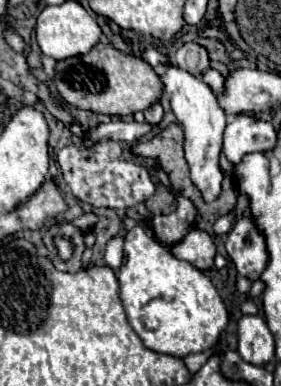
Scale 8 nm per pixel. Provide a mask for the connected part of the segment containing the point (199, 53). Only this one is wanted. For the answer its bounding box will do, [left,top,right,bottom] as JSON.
[176,43,208,75]

